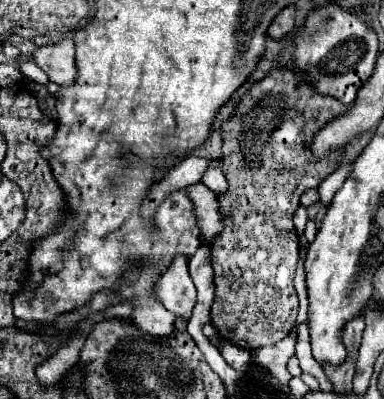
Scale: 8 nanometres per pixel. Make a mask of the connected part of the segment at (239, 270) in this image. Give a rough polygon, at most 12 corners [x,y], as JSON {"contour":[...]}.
{"contour":[[274,67],[222,125],[210,323],[244,349],[296,325],[300,195],[346,113]]}

